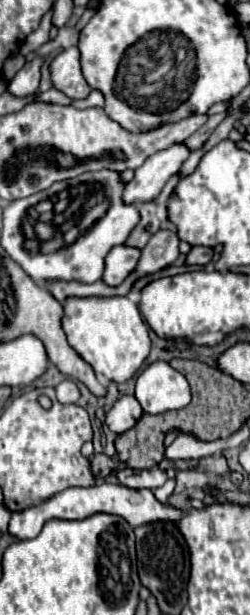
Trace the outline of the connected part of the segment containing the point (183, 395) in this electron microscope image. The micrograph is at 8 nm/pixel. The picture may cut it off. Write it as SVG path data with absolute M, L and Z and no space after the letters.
M156 361L136 379L136 399L150 415L176 411L190 403L190 385L166 361Z

